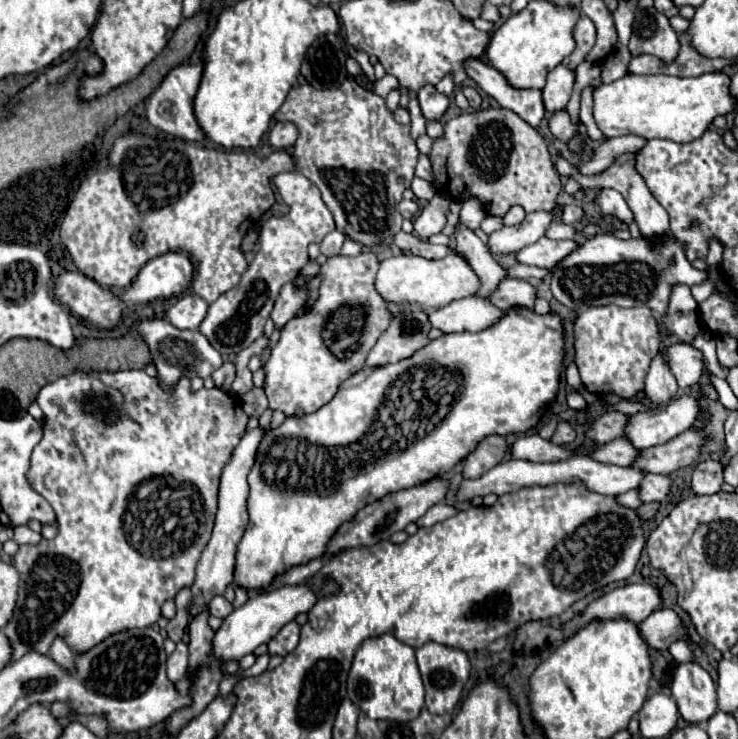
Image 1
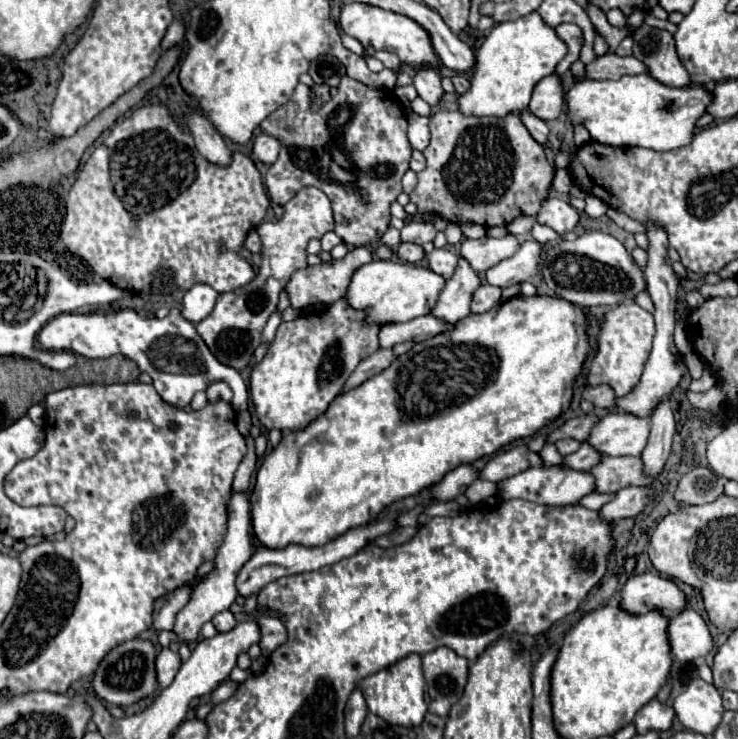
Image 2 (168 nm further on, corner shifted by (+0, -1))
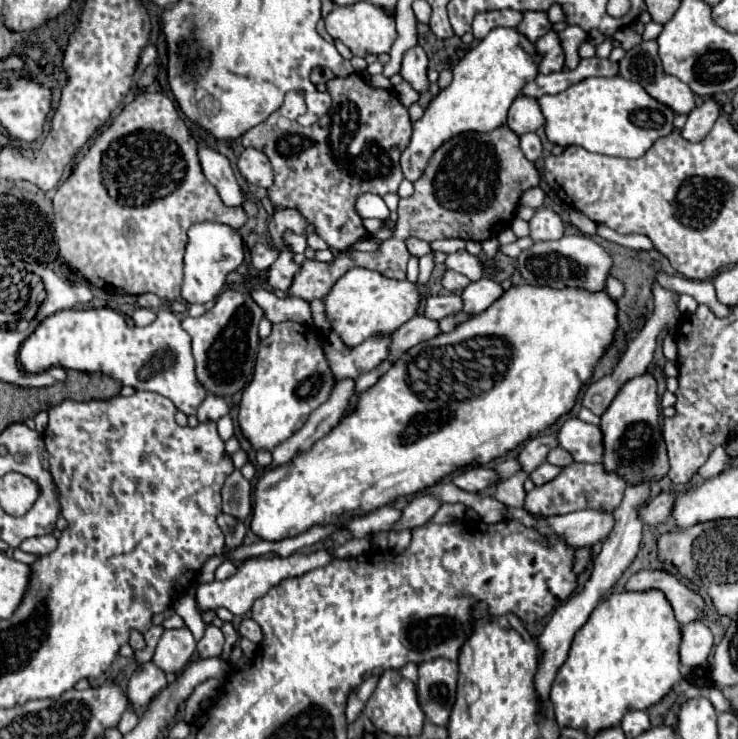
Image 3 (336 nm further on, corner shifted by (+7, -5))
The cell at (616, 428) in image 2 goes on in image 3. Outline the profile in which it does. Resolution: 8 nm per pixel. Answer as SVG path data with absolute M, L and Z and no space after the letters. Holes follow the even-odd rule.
M578 417L568 419L558 431L558 441L568 449L574 461L602 463L602 429L592 423L584 423Z

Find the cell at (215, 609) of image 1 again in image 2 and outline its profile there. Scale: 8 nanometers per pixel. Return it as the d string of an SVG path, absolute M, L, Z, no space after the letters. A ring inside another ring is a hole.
M221 611L221 613L217 613L217 617L213 617L213 625L219 633L227 633L237 625L237 621L231 611Z

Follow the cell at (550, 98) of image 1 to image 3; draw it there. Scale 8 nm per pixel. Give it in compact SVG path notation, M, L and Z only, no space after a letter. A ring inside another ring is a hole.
M520 95L520 97L514 99L514 103L510 107L510 113L508 113L506 125L516 135L522 135L522 133L528 133L528 131L536 131L544 123L546 123L546 119L542 115L538 99L526 97L526 95Z

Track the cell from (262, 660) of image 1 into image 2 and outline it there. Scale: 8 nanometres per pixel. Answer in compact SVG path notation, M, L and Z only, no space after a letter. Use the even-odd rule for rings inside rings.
M231 679L223 681L223 683L211 693L211 705L219 705L221 701L229 699L229 697L235 693L235 689L237 689L237 683L233 683Z

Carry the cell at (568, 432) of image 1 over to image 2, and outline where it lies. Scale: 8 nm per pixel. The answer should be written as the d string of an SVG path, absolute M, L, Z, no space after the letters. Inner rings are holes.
M563 439L563 441L557 441L557 451L565 457L565 455L571 455L571 453L575 453L579 447L581 447L581 443L579 441L575 441L575 439Z

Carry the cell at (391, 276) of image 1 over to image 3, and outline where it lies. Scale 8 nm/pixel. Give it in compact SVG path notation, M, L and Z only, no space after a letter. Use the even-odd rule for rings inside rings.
M354 267L328 293L326 313L328 319L332 321L334 333L338 333L346 345L356 347L372 335L394 333L394 329L398 329L410 317L414 317L420 303L422 303L422 293L416 283L408 279L404 281L390 279L378 271Z

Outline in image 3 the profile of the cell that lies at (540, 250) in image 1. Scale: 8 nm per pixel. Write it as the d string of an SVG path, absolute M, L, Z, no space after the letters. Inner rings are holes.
M482 277L480 281L470 283L464 291L462 291L462 299L464 299L464 311L466 313L482 313L486 311L494 301L498 301L498 297L502 297L504 289L500 285L498 279L492 277Z

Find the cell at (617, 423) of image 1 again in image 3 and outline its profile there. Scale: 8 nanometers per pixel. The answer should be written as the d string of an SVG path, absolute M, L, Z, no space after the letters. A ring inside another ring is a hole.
M546 433L546 435L538 435L532 437L526 447L520 451L520 463L522 469L526 473L532 473L538 465L542 465L546 461L546 455L550 449L558 447L558 433Z

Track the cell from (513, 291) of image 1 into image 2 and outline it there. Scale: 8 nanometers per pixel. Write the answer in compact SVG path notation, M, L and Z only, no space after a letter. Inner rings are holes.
M481 283L479 289L473 293L471 313L485 313L493 309L495 305L499 305L499 297L501 297L501 289L493 289L493 285Z

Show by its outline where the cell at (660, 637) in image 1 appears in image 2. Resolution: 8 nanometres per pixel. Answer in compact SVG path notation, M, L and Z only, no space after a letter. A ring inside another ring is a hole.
M685 609L669 621L669 641L673 655L685 663L705 657L713 647L707 623L693 609Z

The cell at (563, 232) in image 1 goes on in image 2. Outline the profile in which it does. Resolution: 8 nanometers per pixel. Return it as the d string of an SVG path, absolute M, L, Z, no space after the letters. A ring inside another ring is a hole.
M535 223L535 225L533 225L533 229L531 229L531 235L533 235L533 239L535 239L535 241L539 241L539 243L555 241L555 239L559 237L557 233L553 233L553 229L549 229L549 227L541 225L541 223Z

